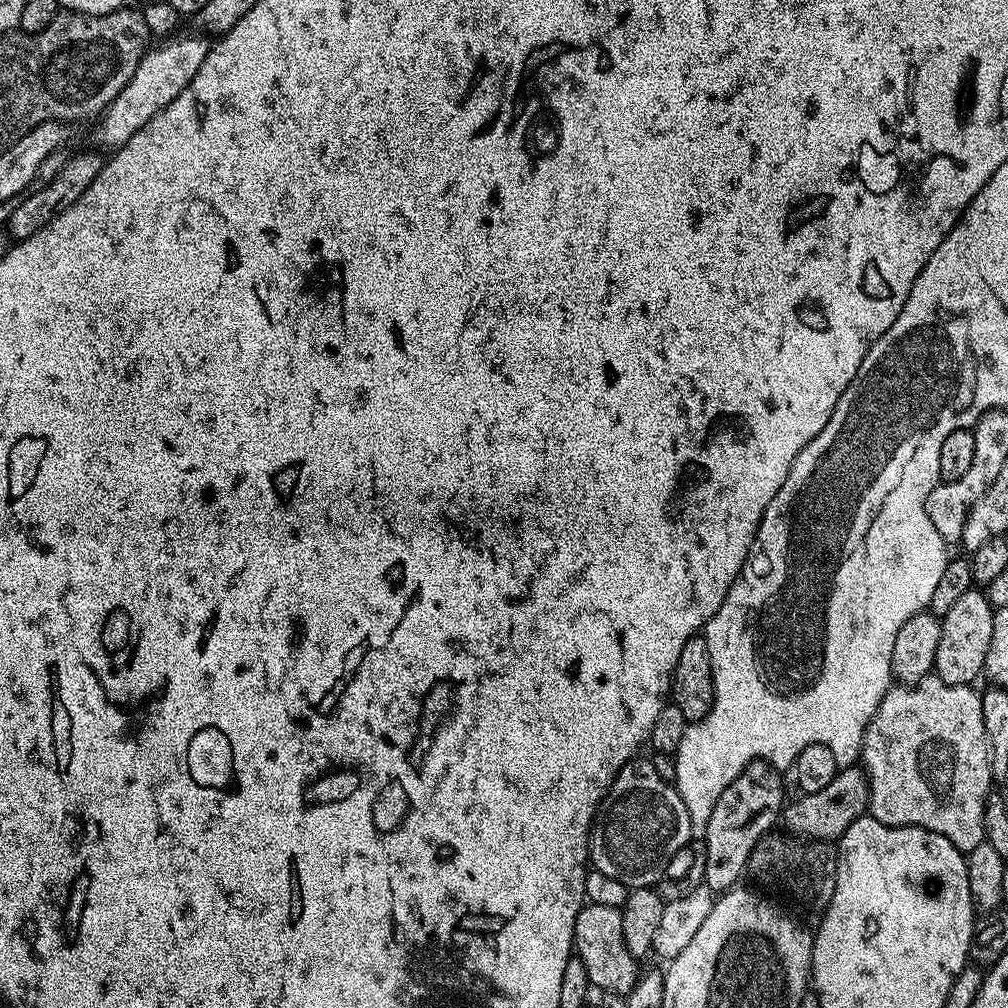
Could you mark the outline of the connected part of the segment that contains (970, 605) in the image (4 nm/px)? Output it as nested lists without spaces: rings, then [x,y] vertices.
[[[983,591],[962,594],[941,619],[942,638],[938,638],[938,652],[934,675],[947,684],[975,685],[984,672],[986,650],[990,650],[993,607]]]

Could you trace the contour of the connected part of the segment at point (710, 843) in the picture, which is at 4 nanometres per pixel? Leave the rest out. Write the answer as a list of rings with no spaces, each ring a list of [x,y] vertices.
[[[755,760],[719,795],[702,837],[706,850],[704,884],[713,893],[728,891],[739,881],[737,879],[740,876],[743,877],[754,846],[779,821],[785,803],[779,776],[781,775],[767,763]]]

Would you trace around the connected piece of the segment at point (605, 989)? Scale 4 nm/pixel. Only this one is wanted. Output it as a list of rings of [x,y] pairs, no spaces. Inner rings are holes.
[[[585,903],[574,922],[574,956],[586,968],[588,983],[593,989],[601,988],[601,993],[627,997],[640,979],[641,969],[636,968],[637,957],[626,950],[622,934],[622,911],[610,906]]]

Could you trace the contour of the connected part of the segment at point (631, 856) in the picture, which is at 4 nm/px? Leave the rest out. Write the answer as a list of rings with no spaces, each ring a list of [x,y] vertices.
[[[640,759],[624,763],[596,812],[592,835],[588,837],[591,867],[618,878],[630,890],[655,885],[663,877],[670,858],[693,839],[686,802],[682,802],[673,785],[658,778],[651,759]]]

